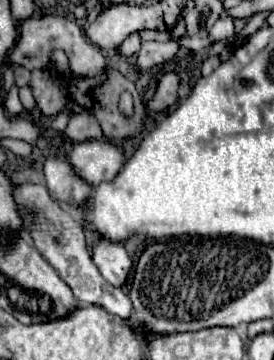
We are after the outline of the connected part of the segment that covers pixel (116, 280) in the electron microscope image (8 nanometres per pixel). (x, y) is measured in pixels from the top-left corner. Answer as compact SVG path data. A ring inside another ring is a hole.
M99 238L93 248L93 262L99 268L101 276L115 288L123 288L127 276L133 268L133 260L121 244L111 244L109 240Z

